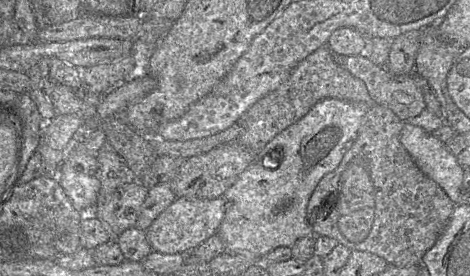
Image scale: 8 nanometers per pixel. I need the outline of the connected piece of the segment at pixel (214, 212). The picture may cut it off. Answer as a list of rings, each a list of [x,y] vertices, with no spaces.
[[[180,197],[163,211],[145,230],[152,251],[164,254],[188,254],[217,233],[225,215],[225,200]]]

